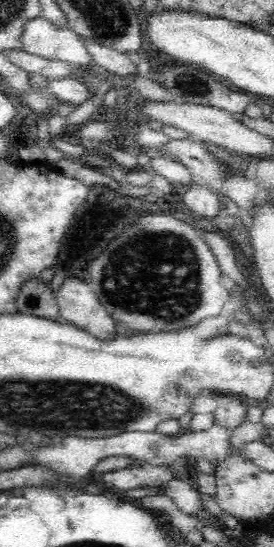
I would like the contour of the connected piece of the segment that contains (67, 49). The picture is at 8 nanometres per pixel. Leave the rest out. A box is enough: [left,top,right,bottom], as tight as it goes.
[22,16,94,70]

